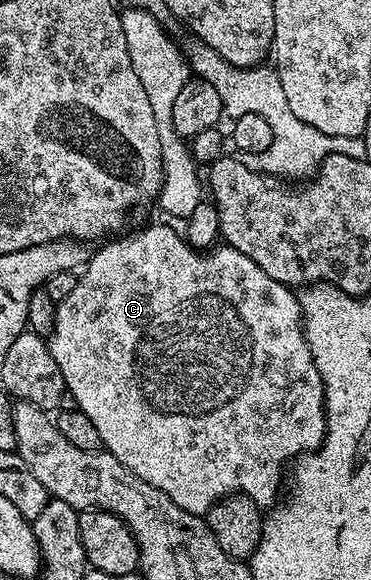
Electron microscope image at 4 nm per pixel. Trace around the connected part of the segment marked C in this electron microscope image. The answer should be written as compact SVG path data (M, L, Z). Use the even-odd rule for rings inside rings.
M152 224L149 228L142 229L137 236L130 237L129 240L120 239L124 238L113 239L111 242L108 242L113 242L113 244L108 244L105 248L98 249L97 252L95 249L91 253L86 267L79 273L74 291L66 294L66 298L56 304L56 317L52 323L52 330L47 337L47 342L54 362L58 362L58 370L62 370L65 389L72 395L74 402L78 402L80 412L86 414L86 418L90 418L90 422L94 422L94 427L98 429L98 438L103 451L110 453L114 458L118 458L118 462L122 466L126 466L126 470L130 470L138 478L142 478L142 482L162 490L162 494L166 494L170 498L170 502L174 502L174 506L182 506L182 510L186 510L195 516L207 517L209 510L215 504L225 500L227 496L235 496L237 494L249 496L255 504L261 506L275 505L278 497L281 495L280 483L283 480L285 483L286 469L289 467L290 462L295 461L306 452L316 451L320 447L321 442L324 441L324 433L328 431L326 418L324 417L324 383L318 374L318 366L314 366L314 358L310 354L310 346L304 337L304 320L300 316L300 301L297 293L282 282L274 282L270 278L270 274L266 274L266 270L262 270L262 266L258 266L258 262L254 262L246 254L242 254L238 250L227 246L220 246L215 250L194 250L177 229L175 232L174 229L167 228L164 224Z

